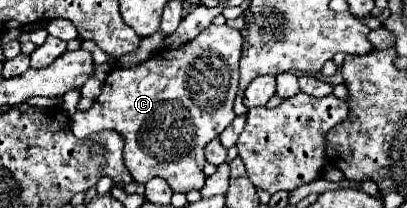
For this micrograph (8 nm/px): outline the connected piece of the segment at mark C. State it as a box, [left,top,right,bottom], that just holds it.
[72,26,242,192]

